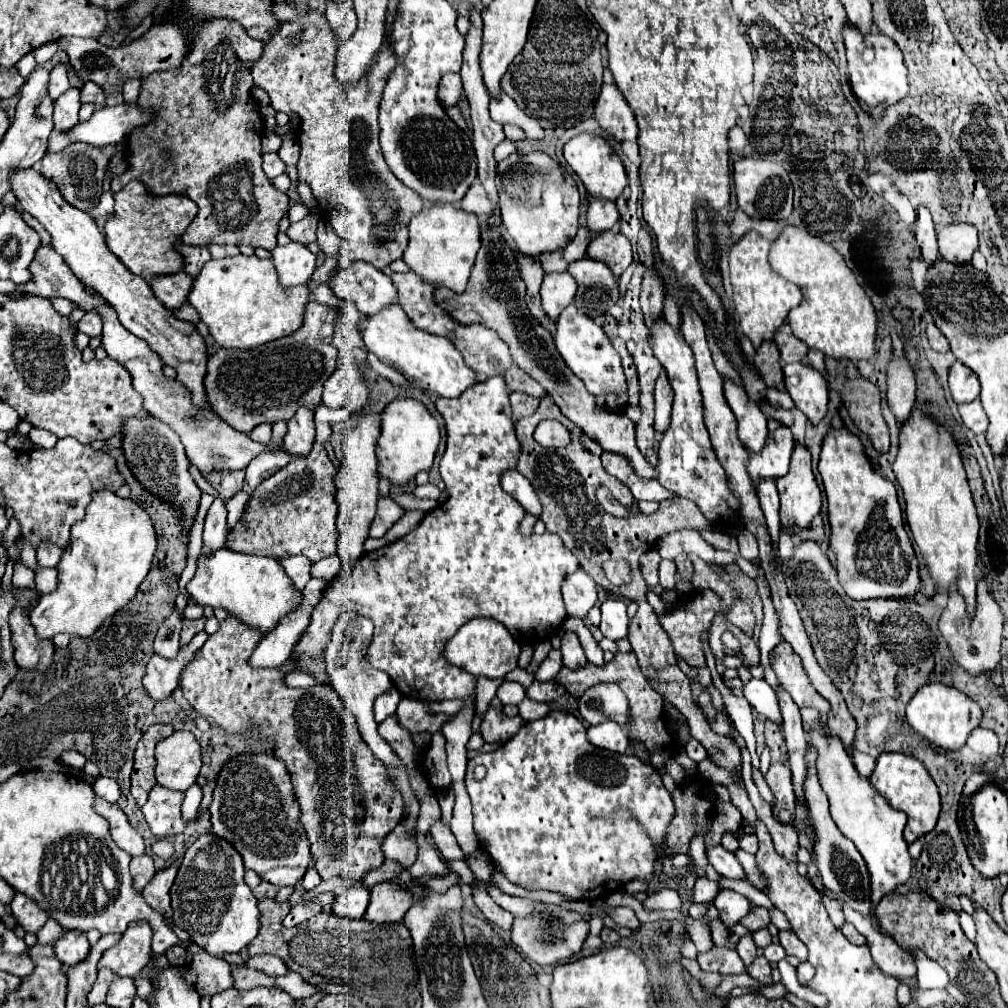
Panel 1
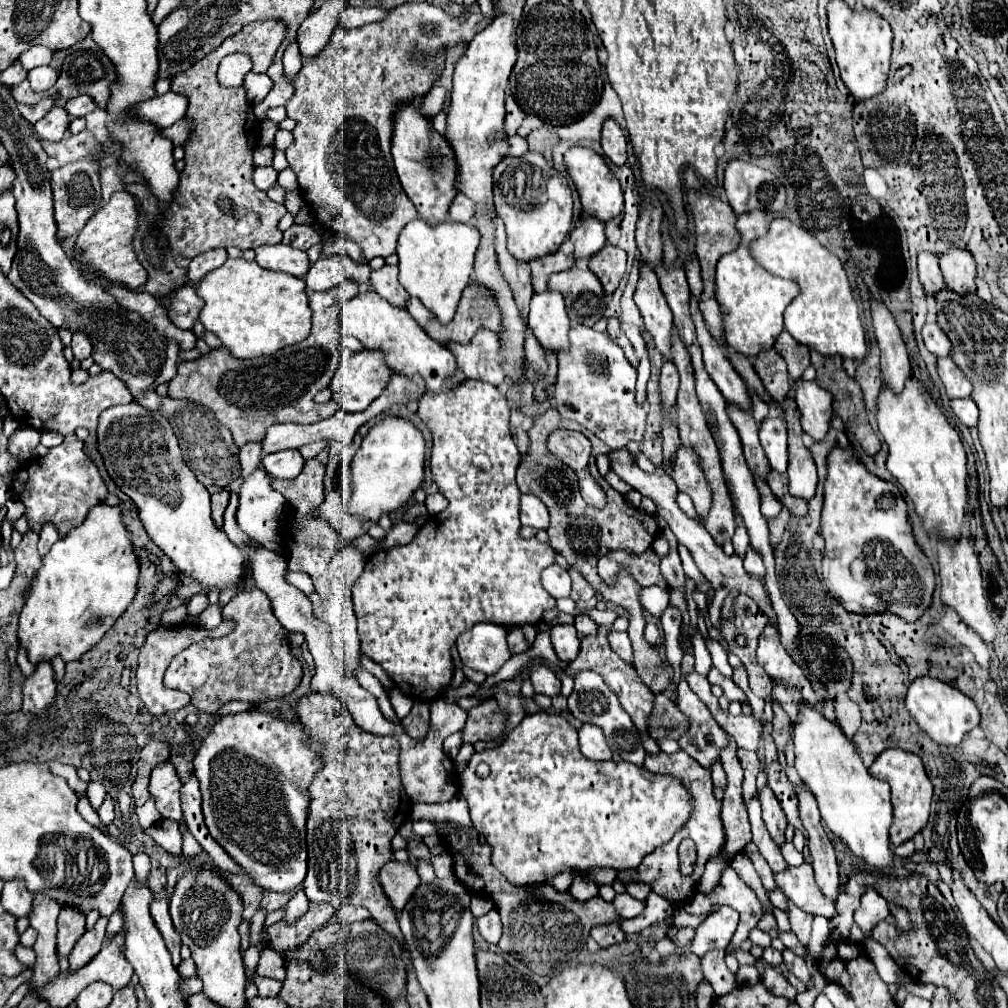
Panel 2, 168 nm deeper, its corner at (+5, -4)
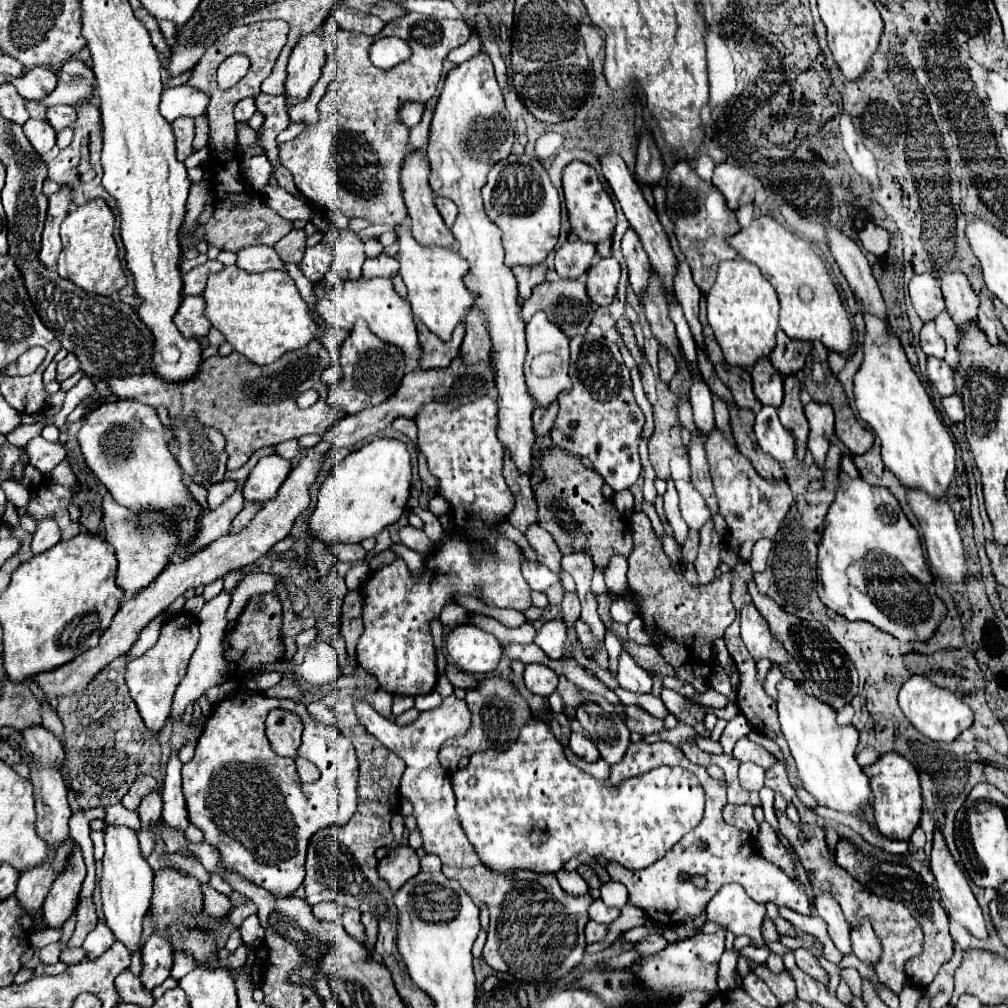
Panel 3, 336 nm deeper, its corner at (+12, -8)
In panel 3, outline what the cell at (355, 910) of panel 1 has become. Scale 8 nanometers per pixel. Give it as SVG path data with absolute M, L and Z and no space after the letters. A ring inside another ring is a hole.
M344 909L344 917L342 917L342 923L346 927L346 931L358 939L360 943L366 941L366 931L364 931L364 925L360 921L360 911L354 911L354 909Z

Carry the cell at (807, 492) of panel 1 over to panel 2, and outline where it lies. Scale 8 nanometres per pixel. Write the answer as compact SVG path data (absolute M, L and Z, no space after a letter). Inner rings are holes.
M789 395L789 403L791 405L785 409L787 431L789 431L789 467L787 467L789 495L799 497L799 499L809 503L815 495L817 471L815 471L815 463L813 463L809 449L801 441L803 429L799 425L799 411L793 405L791 395Z

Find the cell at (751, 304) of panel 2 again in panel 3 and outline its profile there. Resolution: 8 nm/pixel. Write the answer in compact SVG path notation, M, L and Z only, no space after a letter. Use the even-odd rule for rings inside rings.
M742 257L720 263L716 283L708 293L708 323L728 365L752 367L758 359L772 353L778 331L778 309L780 303L774 287L754 263Z

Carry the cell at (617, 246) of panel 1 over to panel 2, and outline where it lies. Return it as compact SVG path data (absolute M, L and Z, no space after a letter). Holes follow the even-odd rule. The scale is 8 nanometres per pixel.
M605 243L601 251L597 251L589 259L589 269L601 279L605 293L613 293L625 273L627 253L621 247Z

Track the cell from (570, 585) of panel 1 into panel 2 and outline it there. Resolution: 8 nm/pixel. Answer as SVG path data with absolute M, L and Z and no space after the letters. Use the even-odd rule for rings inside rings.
M549 565L549 569L543 571L541 575L541 583L547 589L547 593L555 599L563 599L571 595L571 579L567 569L559 567L559 565Z

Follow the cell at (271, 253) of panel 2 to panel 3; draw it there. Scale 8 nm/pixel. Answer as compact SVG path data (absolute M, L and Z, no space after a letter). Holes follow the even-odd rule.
M256 245L256 247L246 247L246 249L238 251L236 265L242 267L244 271L248 271L248 273L262 273L262 271L270 271L270 269L284 269L282 259L268 245Z

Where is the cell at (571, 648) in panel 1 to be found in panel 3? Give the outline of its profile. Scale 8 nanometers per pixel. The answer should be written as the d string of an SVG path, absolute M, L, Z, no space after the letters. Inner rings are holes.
M546 621L534 637L534 643L550 657L550 659L560 659L564 651L564 641L566 641L566 625L558 621Z

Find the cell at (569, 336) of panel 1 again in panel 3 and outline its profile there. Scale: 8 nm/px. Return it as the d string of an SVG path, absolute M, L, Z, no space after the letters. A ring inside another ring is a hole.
M578 335L570 339L570 353L570 379L574 387L558 399L560 413L552 431L552 441L558 449L588 459L614 491L628 489L642 471L638 439L644 413L634 399L630 373L622 361L620 349L606 339Z

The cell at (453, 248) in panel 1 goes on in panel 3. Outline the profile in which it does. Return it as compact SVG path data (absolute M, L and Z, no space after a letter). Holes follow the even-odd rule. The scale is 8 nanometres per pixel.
M398 227L400 233L400 275L408 287L408 301L412 305L412 313L424 321L424 325L438 335L442 341L448 341L454 327L464 321L468 311L474 305L474 293L464 285L464 277L470 271L466 259L460 253L450 249L426 249L416 243L410 229Z

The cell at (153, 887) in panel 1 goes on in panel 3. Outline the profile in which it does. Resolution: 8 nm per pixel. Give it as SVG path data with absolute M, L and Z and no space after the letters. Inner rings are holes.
M152 931L152 935L142 947L140 981L144 989L152 991L154 987L162 985L162 981L170 977L170 969L172 969L170 945L156 931Z

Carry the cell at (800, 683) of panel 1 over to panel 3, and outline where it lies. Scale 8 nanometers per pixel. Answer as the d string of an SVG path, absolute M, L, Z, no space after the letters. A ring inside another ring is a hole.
M748 603L740 609L740 629L742 629L742 641L746 643L754 659L766 657L778 667L782 667L784 673L788 673L796 681L802 681L802 671L798 671L798 665L794 663L792 655L770 633L766 619L758 613L754 603Z

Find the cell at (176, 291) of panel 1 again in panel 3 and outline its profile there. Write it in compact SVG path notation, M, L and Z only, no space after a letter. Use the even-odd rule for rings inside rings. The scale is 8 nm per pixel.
M182 297L182 305L176 313L176 327L186 335L186 337L206 337L212 323L204 315L206 303L204 297Z

